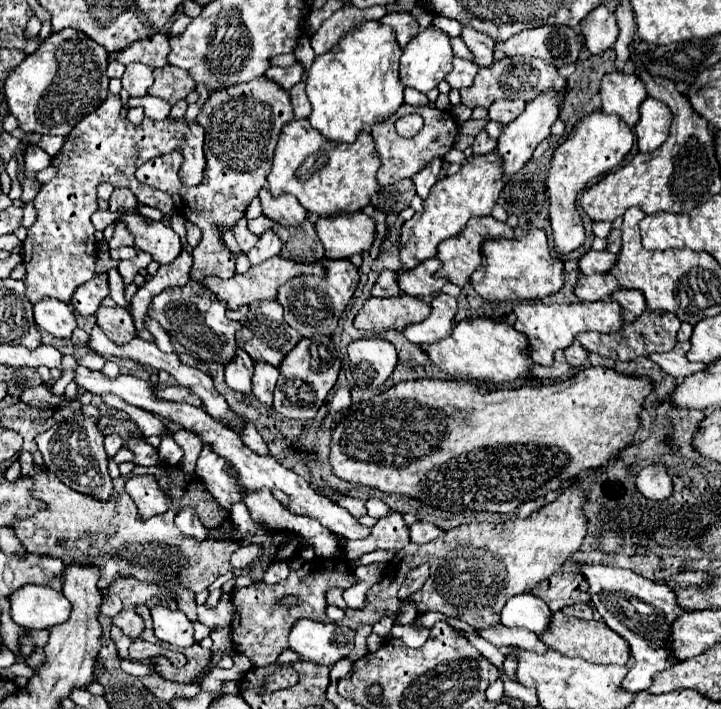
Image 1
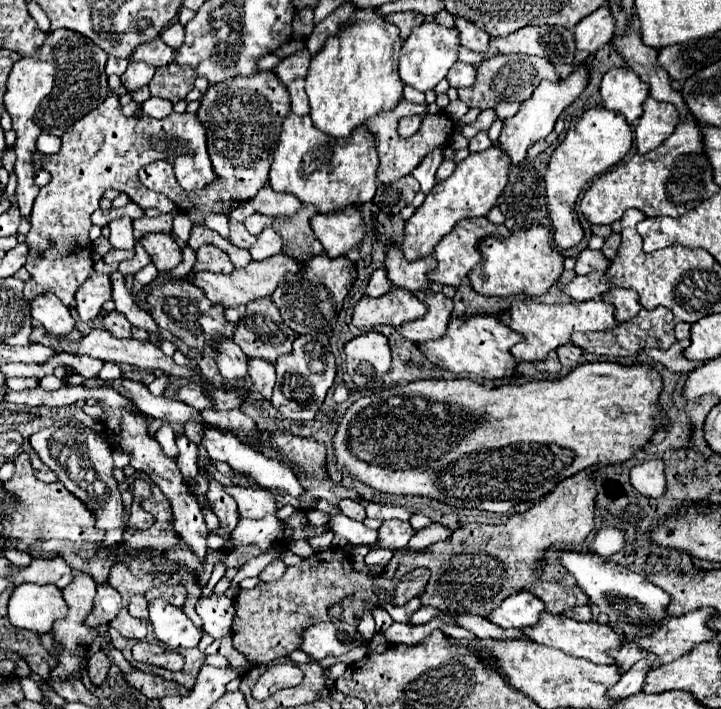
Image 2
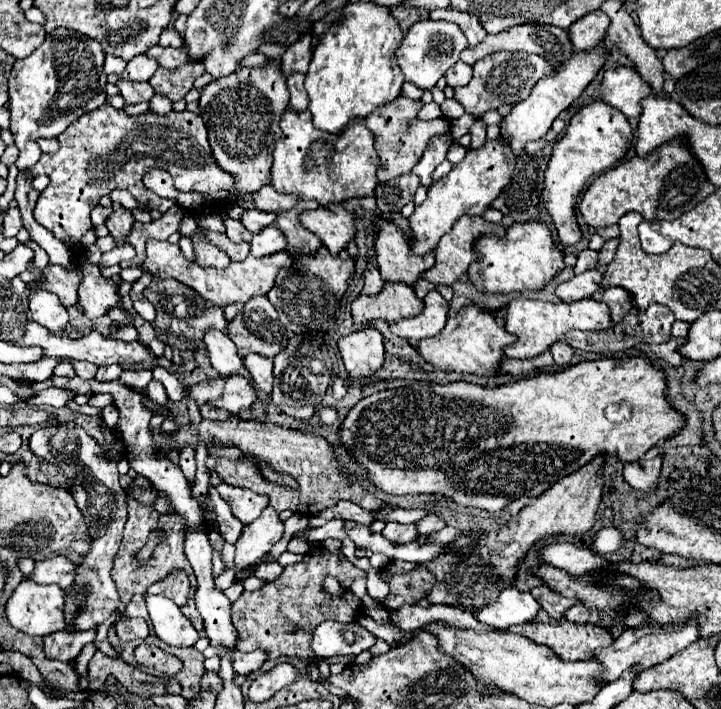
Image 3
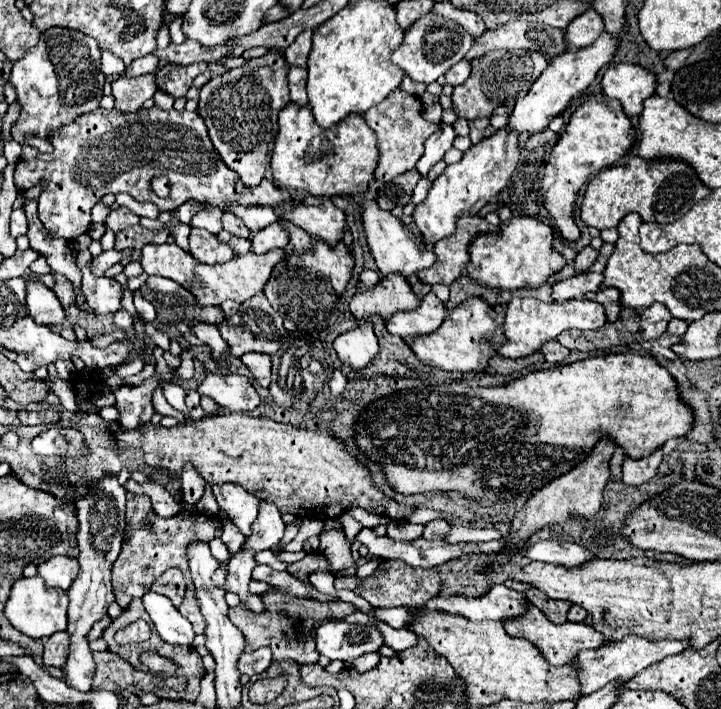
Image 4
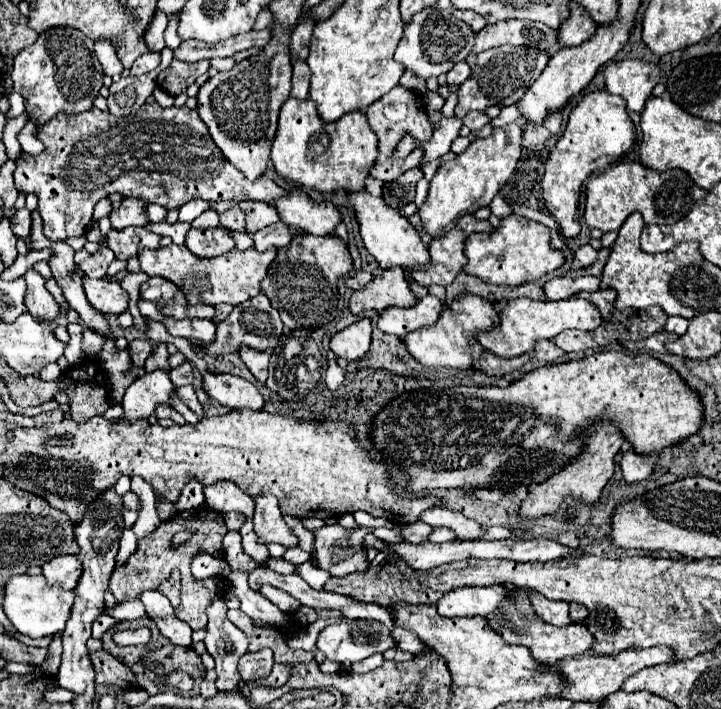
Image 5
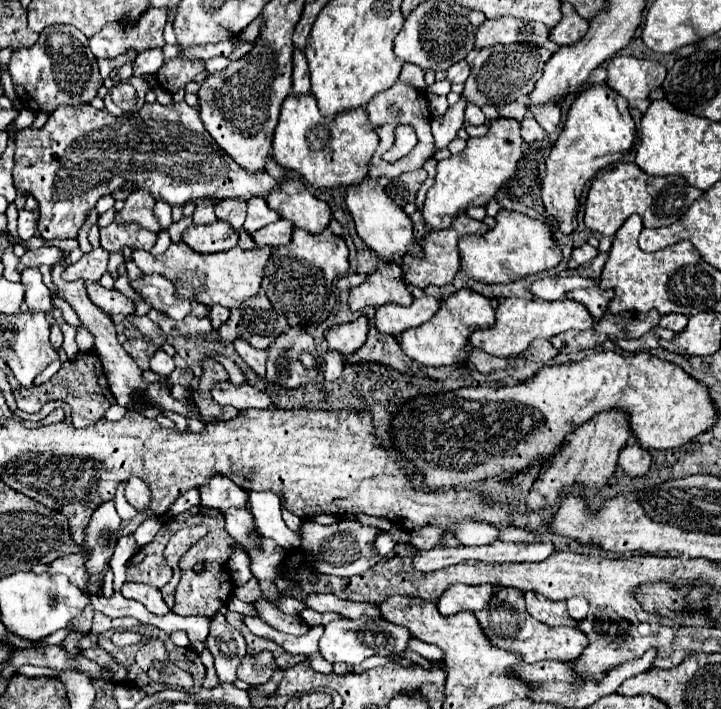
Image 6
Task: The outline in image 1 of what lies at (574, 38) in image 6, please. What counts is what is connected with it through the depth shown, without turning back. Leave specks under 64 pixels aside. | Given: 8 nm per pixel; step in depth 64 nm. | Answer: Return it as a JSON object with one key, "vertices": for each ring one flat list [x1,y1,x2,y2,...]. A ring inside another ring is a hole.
{"vertices":[[600,4,596,10,592,10,580,24,580,30,586,38,584,48,590,54,602,54,604,50,610,50,618,38,618,20,612,10,608,10,604,4]]}

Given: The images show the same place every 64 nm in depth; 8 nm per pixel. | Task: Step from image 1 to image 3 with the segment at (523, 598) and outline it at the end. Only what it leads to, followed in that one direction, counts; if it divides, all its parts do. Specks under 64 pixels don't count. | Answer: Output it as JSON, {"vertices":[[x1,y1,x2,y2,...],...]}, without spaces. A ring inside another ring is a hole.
{"vertices":[[516,588,504,590,494,604,488,608,476,610,474,616,480,618,480,622,490,624,498,630,506,630,516,624,526,624,536,618,538,610,542,606,530,596,530,592,520,592]]}

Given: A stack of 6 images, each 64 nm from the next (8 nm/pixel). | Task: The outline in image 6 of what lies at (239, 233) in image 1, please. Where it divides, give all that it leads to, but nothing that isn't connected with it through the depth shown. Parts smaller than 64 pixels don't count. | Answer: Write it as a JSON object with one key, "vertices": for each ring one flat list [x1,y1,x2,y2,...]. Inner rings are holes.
{"vertices":[[222,200,216,202,216,216,218,220,230,224,234,230,242,230,246,220,246,202,244,200]]}

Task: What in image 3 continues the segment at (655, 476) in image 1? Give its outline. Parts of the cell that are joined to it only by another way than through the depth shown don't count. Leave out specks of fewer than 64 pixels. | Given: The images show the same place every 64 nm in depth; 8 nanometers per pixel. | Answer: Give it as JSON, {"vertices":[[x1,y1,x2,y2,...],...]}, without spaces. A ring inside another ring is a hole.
{"vertices":[[656,454,650,460,642,462,632,462,626,464,624,468,624,478,626,482,642,492,654,492,658,488,658,478,660,478,660,468,662,468,662,456]]}

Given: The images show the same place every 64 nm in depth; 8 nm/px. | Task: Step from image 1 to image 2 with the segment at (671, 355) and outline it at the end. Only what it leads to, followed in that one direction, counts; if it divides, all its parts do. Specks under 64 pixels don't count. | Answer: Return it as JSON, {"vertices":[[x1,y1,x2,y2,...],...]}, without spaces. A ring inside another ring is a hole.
{"vertices":[[676,342,676,344,674,344,672,348,668,348,668,350,656,350,656,348,650,348,650,350,646,350,646,354,648,354,652,360,660,362,660,364,662,364,666,370,670,370,670,372,690,374,692,370,698,368,696,362,690,362,688,358,684,358,680,342]]}

